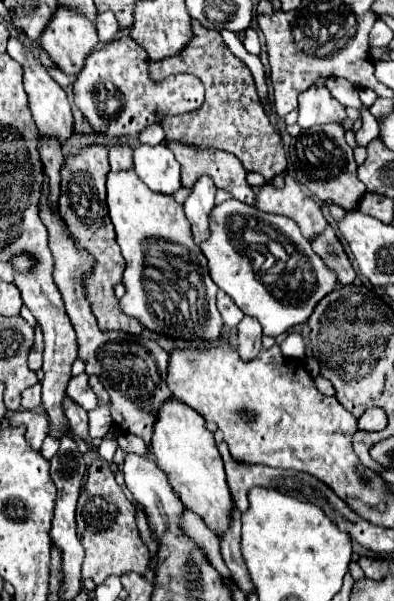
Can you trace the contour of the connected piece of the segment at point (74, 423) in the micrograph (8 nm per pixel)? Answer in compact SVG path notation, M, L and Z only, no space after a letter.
M67 395L63 397L63 411L67 415L71 431L77 433L79 437L83 437L87 443L91 443L91 439L87 435L87 411L83 411L77 403L71 403L71 399L67 399Z

